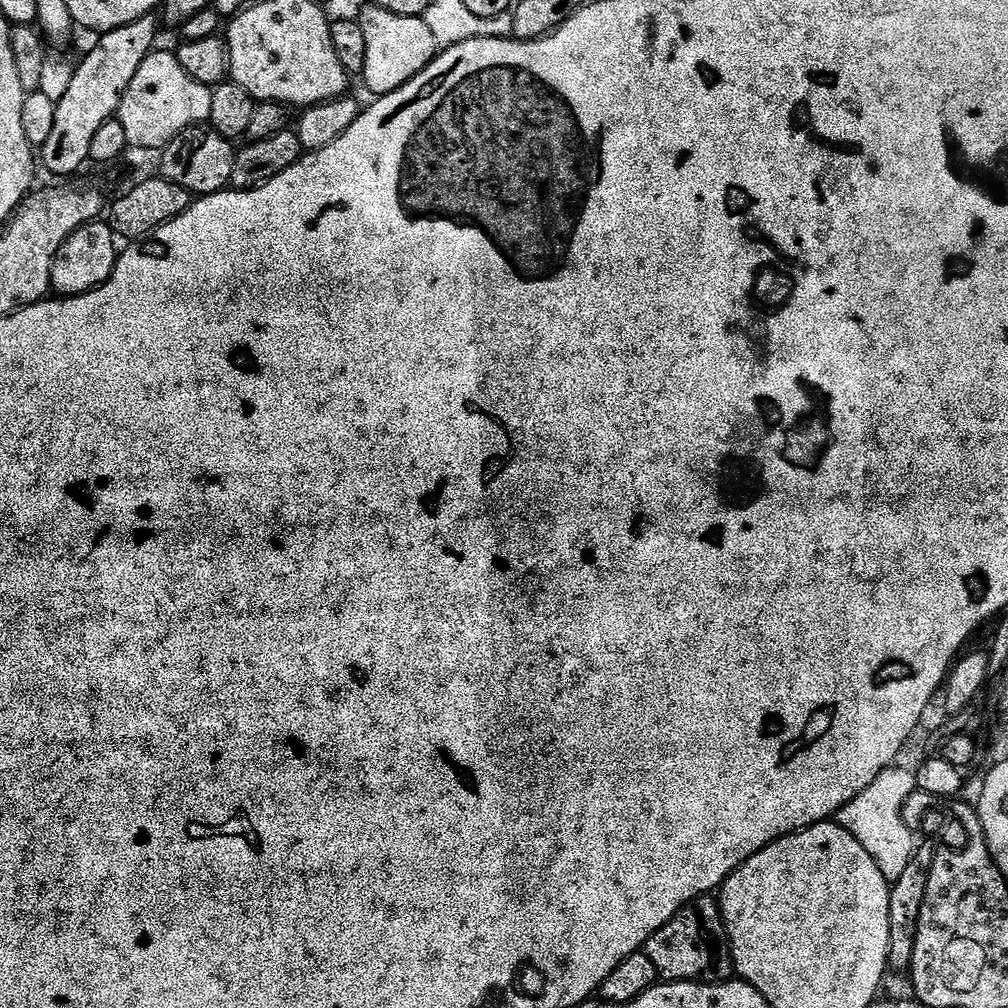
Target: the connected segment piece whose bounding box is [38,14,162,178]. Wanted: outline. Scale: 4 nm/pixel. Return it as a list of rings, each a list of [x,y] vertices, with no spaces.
[[[159,15],[143,16],[118,30],[110,30],[99,37],[100,40],[84,56],[84,61],[75,65],[70,86],[66,94],[56,101],[54,110],[54,130],[50,138],[39,149],[38,156],[44,159],[44,168],[56,178],[72,178],[83,164],[89,163],[90,145],[97,130],[119,113],[126,90],[138,74],[138,66],[157,47],[156,31],[162,28]]]

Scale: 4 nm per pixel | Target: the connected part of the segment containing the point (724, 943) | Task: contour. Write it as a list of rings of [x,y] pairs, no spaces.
[[[715,895],[700,896],[687,904],[662,930],[648,939],[646,951],[650,962],[654,962],[656,975],[661,981],[695,980],[705,984],[718,984],[733,979],[732,951],[728,931],[720,913]]]

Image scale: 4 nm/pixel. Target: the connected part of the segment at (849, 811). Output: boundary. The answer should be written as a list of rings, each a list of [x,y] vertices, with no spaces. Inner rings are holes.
[[[890,767],[834,817],[838,824],[862,843],[863,849],[874,858],[889,882],[897,880],[906,870],[916,849],[915,833],[912,833],[902,819],[902,806],[905,805],[906,798],[915,795],[916,791],[915,773]]]

